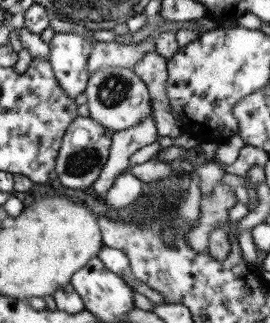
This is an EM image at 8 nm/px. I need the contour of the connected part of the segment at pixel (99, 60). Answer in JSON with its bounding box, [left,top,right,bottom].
[86,36,154,76]

